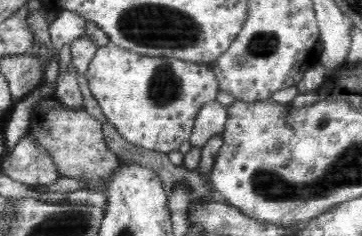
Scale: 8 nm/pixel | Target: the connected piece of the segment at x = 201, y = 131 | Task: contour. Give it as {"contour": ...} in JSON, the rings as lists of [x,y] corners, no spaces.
{"contour":[[[218,101],[204,106],[204,110],[197,115],[196,126],[189,142],[193,150],[203,152],[212,138],[221,137],[222,132],[225,132],[228,116],[228,107],[224,107]]]}

